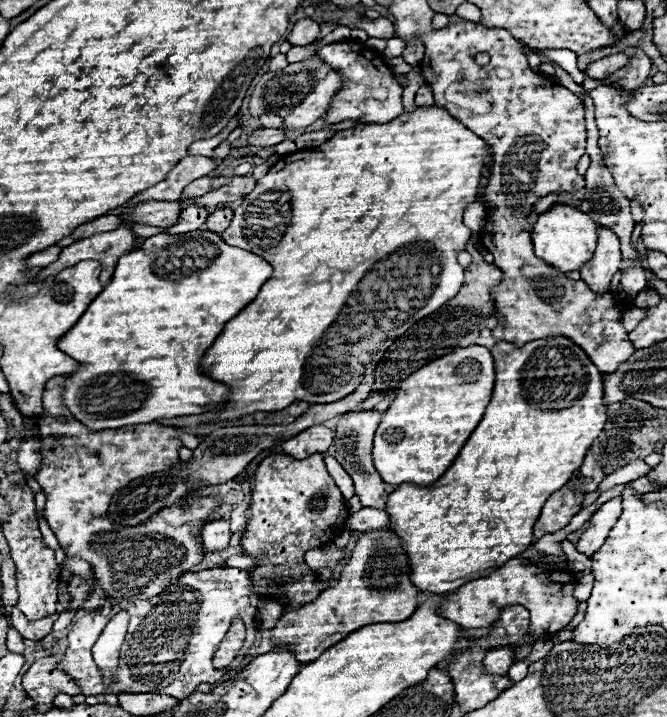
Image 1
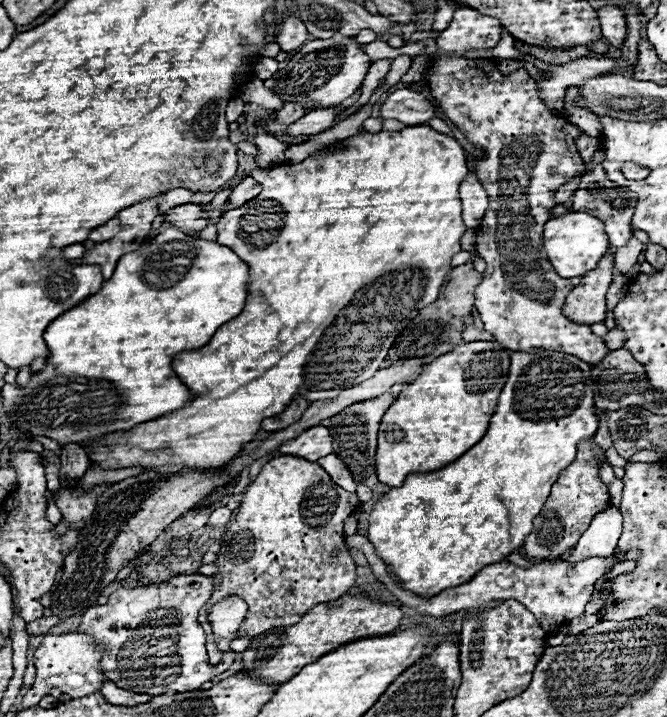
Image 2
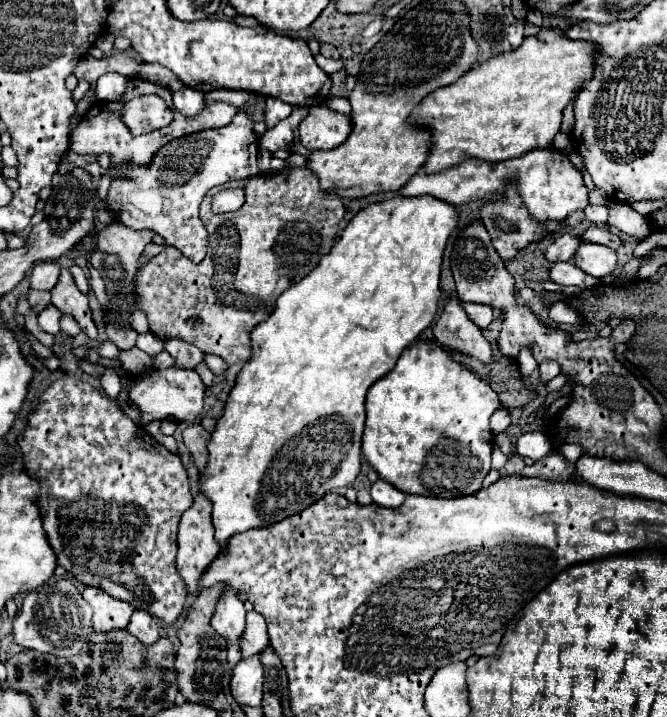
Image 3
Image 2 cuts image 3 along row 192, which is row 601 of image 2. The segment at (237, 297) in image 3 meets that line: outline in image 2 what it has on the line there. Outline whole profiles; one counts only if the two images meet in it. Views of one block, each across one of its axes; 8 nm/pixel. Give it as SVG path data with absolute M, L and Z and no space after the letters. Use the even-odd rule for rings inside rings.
M280 456L270 460L256 480L244 490L236 516L226 526L226 534L220 540L218 552L218 572L214 574L214 592L206 606L226 598L240 596L248 602L248 614L244 624L238 628L236 638L256 636L276 626L296 624L310 608L332 602L344 596L356 578L356 566L346 548L346 536L342 522L356 512L360 500L354 492L346 492L336 486L318 462L310 462L298 456Z

